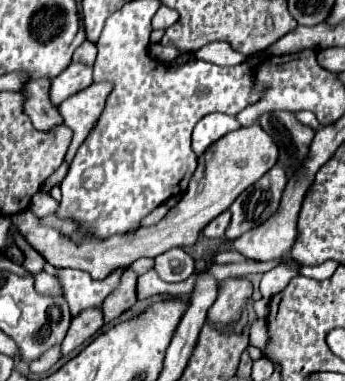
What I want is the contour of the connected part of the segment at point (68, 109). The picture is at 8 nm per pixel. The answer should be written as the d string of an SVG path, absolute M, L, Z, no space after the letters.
M91 83L87 89L75 93L73 97L65 99L59 105L59 113L63 117L63 123L67 127L71 127L75 133L65 155L65 161L68 165L71 164L81 143L89 135L95 121L99 119L109 93L111 93L109 83Z

